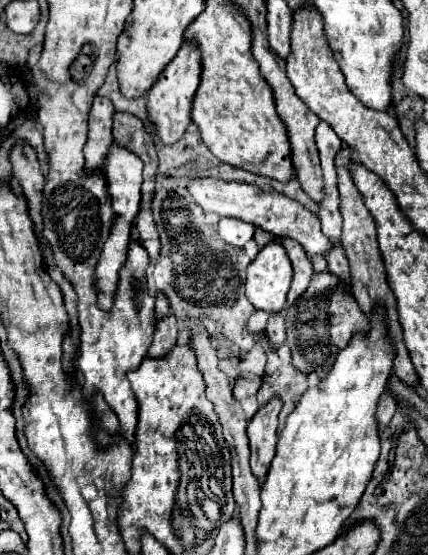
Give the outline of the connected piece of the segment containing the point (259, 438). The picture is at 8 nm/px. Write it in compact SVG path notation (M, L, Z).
M273 396L259 412L251 418L247 426L247 436L251 442L251 470L263 480L275 454L277 444L277 416L281 412L281 398Z

